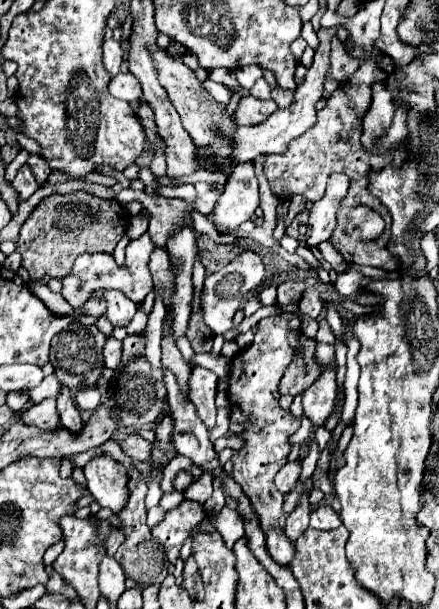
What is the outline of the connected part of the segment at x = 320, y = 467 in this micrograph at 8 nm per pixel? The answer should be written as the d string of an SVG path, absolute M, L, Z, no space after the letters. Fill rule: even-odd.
M333 441L327 443L325 451L321 451L321 457L317 461L317 469L313 473L313 487L315 489L321 489L325 495L331 495L333 493L333 487L331 487L331 481L329 481L329 461L331 461L331 447L333 447Z

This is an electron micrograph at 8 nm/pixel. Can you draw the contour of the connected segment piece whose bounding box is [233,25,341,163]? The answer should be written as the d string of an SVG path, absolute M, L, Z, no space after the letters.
M341 25L335 27L321 27L317 31L319 35L319 47L315 51L315 61L307 71L305 81L297 87L297 95L295 101L287 107L287 109L277 109L273 115L269 115L269 119L265 119L259 125L253 127L239 127L237 131L233 131L233 139L235 139L235 163L243 163L243 161L253 161L257 155L261 153L283 153L287 151L287 147L291 145L291 141L295 141L297 137L301 137L305 131L309 131L315 123L317 123L317 101L323 97L323 85L329 73L329 55L331 55L331 39L337 37L337 31L341 29Z

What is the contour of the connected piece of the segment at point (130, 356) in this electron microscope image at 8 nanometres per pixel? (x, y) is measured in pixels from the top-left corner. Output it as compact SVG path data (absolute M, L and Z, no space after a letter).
M145 333L141 335L127 335L123 339L123 363L139 359L145 355Z

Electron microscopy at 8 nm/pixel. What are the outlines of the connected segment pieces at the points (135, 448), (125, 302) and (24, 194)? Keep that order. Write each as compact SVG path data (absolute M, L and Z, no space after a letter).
M129 435L121 449L131 457L131 459L139 459L139 461L147 461L151 455L151 443L147 439L143 439L141 435Z
M93 291L91 299L101 299L105 301L105 317L115 325L115 327L127 327L129 321L133 319L137 305L121 291Z
M21 165L17 177L13 179L13 187L17 187L17 193L21 195L21 201L25 201L27 197L31 197L39 189L39 185L37 185L37 181L35 181L33 171L31 171L29 165Z

